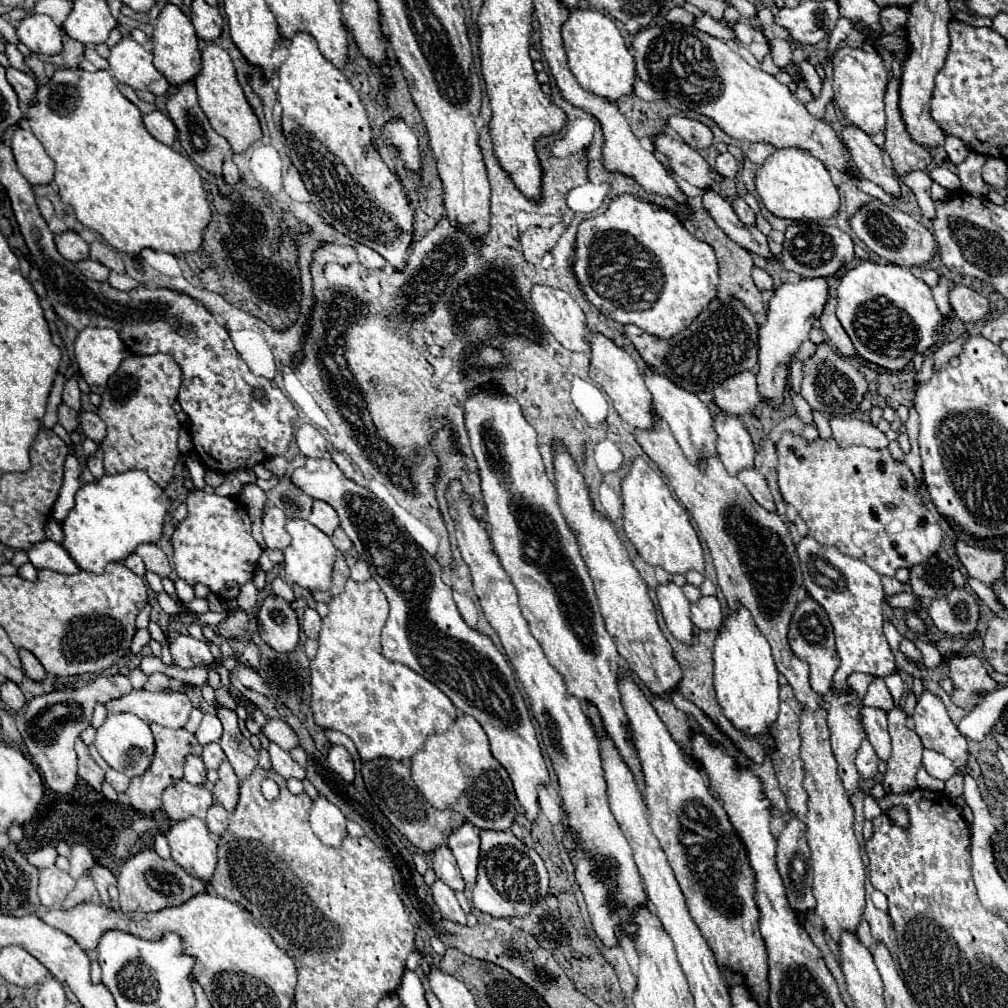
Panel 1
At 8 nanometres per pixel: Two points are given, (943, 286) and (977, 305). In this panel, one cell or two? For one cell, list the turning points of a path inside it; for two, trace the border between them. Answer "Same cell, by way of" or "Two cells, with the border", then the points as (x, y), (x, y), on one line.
Two cells, with the border (952, 283), (951, 289), (949, 290), (949, 302), (950, 307), (953, 311), (952, 317)

